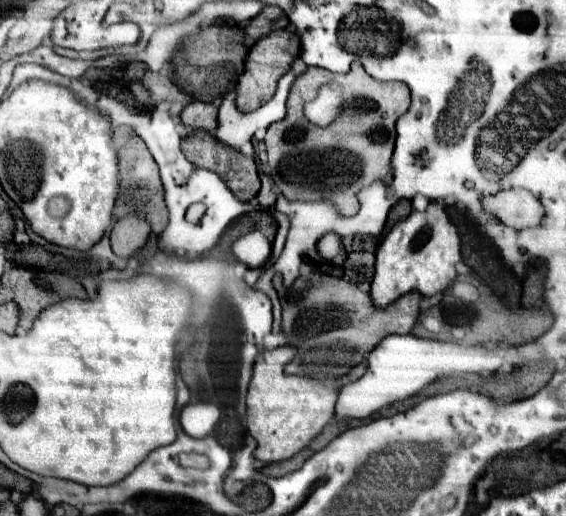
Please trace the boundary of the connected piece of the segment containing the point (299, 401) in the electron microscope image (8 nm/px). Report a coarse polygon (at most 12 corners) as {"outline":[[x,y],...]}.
{"outline":[[296,347],[254,361],[254,457],[284,461],[334,417],[338,389],[286,375]]}

